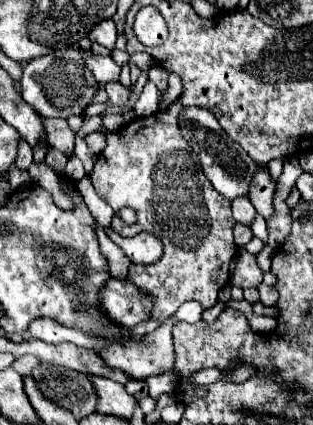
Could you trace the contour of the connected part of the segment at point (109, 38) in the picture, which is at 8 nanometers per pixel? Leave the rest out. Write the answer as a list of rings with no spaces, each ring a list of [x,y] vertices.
[[[112,19],[108,21],[100,21],[100,25],[96,25],[92,29],[92,33],[88,33],[88,39],[90,41],[96,41],[98,45],[104,45],[106,49],[114,49],[114,43],[116,43],[116,25]]]

